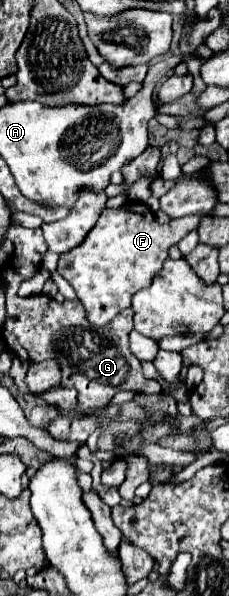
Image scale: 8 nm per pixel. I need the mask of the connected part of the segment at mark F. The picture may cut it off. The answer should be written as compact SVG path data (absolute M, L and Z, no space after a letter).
M128 201L120 209L104 209L86 239L72 251L60 255L58 273L74 287L88 321L104 327L104 323L110 323L122 309L130 307L136 291L152 285L152 279L168 257L168 249L194 231L202 217L204 215L186 215L160 225L150 207L140 201Z

